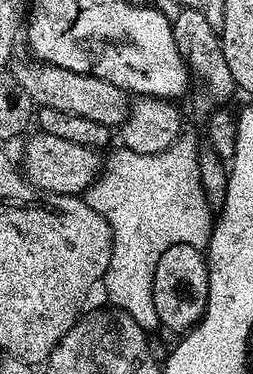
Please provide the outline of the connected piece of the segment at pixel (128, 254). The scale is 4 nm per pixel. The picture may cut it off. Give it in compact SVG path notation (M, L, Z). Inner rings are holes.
M181 138L171 144L164 152L153 156L143 156L123 146L117 147L117 152L109 151L103 161L103 171L93 181L91 187L83 193L82 198L106 222L112 231L112 253L110 264L104 271L102 288L108 291L113 305L120 311L130 314L138 326L146 330L161 327L158 310L154 310L154 270L158 266L158 258L170 250L175 244L185 244L204 250L208 247L208 240L212 237L214 223L214 209L209 204L204 187L200 181L200 157L198 147L192 140Z

